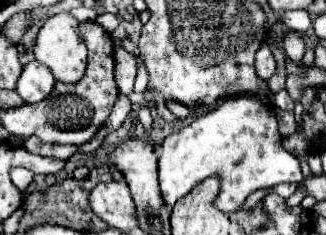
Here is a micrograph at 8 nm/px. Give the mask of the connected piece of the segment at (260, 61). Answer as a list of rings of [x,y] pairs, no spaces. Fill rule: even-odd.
[[[262,44],[260,50],[256,52],[256,74],[258,78],[268,80],[274,72],[276,72],[276,60],[272,56],[272,50],[266,44]]]

